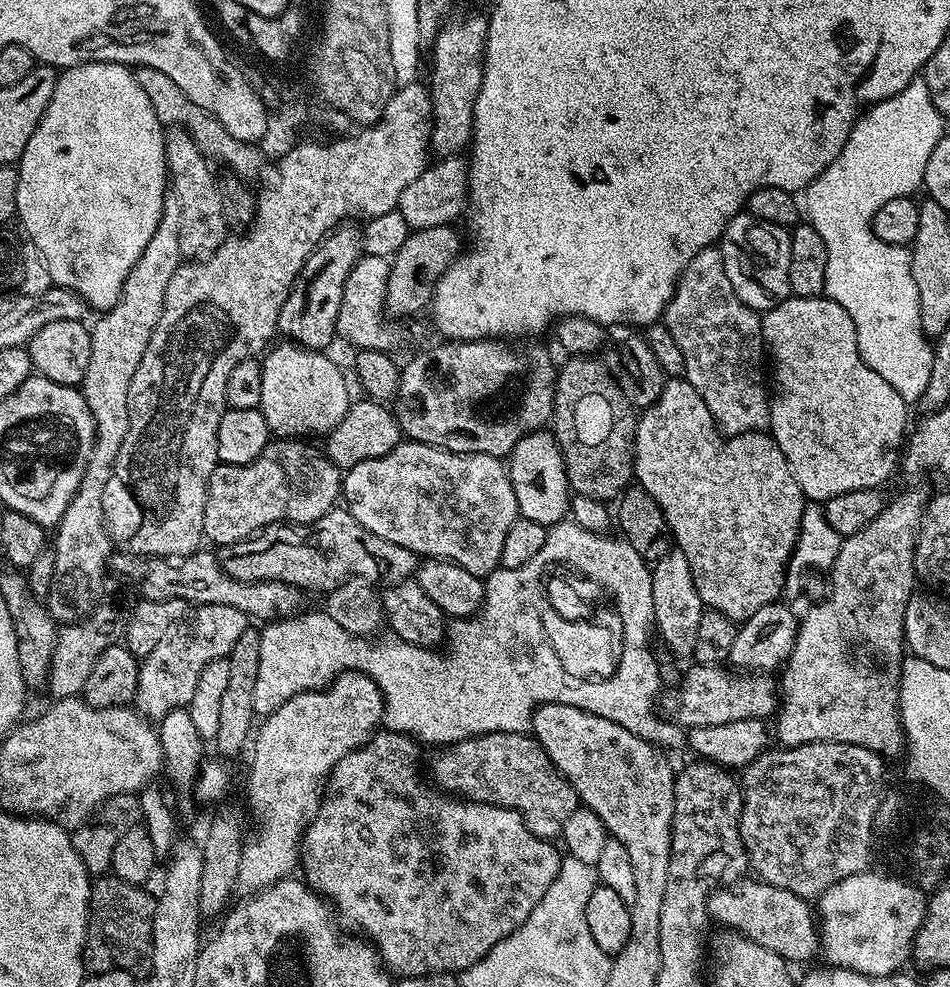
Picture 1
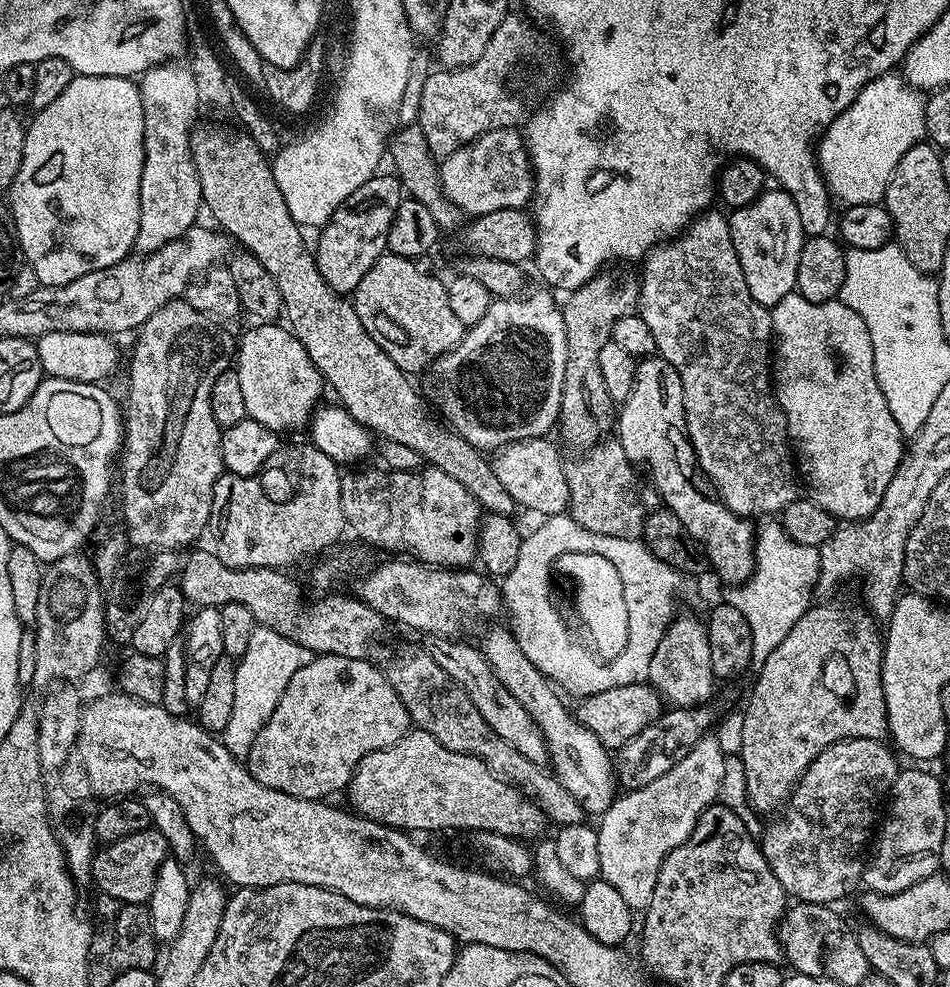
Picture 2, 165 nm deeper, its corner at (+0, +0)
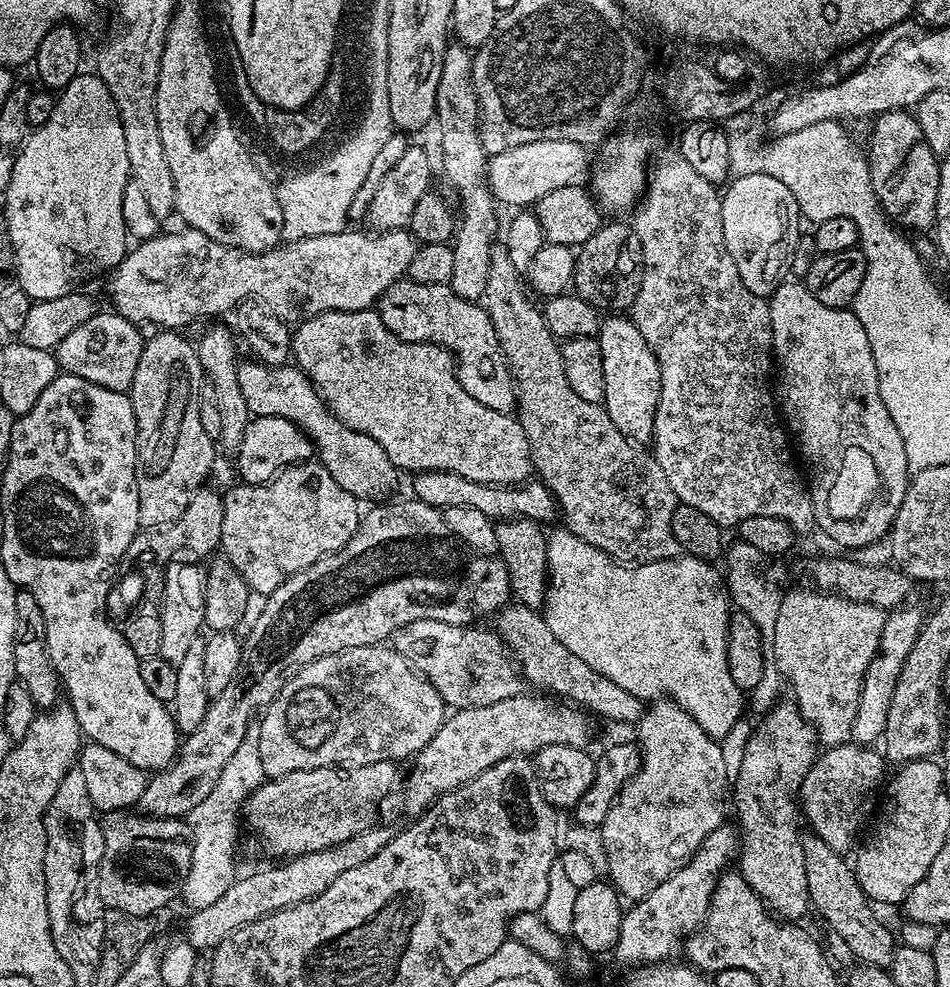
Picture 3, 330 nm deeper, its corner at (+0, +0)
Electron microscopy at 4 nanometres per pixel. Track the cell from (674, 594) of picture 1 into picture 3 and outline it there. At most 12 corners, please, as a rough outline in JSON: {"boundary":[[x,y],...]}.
{"boundary":[[661,698],[600,833],[646,898],[725,823],[721,745]]}

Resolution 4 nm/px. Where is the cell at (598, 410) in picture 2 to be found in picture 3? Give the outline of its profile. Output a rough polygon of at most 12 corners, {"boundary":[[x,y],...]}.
{"boundary":[[601,223],[575,253],[574,292],[628,310],[642,286],[631,223]]}

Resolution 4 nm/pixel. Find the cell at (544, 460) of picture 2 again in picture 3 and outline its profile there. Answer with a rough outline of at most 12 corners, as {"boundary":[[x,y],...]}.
{"boundary":[[379,311],[323,312],[292,356],[409,474],[523,484],[519,419]]}

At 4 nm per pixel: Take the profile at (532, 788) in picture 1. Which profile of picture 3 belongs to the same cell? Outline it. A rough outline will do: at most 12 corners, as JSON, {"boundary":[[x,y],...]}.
{"boundary":[[379,760],[268,778],[242,809],[276,858],[377,823],[397,787]]}

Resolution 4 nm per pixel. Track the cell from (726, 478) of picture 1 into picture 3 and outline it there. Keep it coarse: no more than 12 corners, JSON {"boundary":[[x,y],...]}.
{"boundary":[[624,314],[600,325],[604,409],[651,441],[662,374]]}

